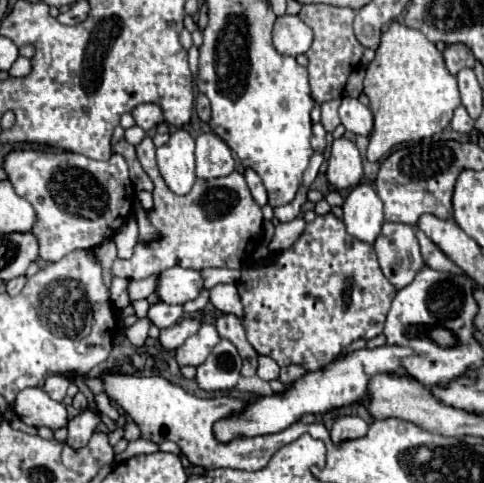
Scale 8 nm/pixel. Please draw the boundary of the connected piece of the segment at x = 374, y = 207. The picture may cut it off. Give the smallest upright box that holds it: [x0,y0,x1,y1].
[342,182,384,244]

